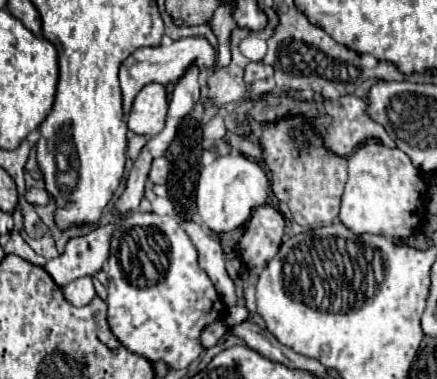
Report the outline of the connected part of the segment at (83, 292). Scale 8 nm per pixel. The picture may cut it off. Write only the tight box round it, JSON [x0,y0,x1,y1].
[67,277,95,307]

